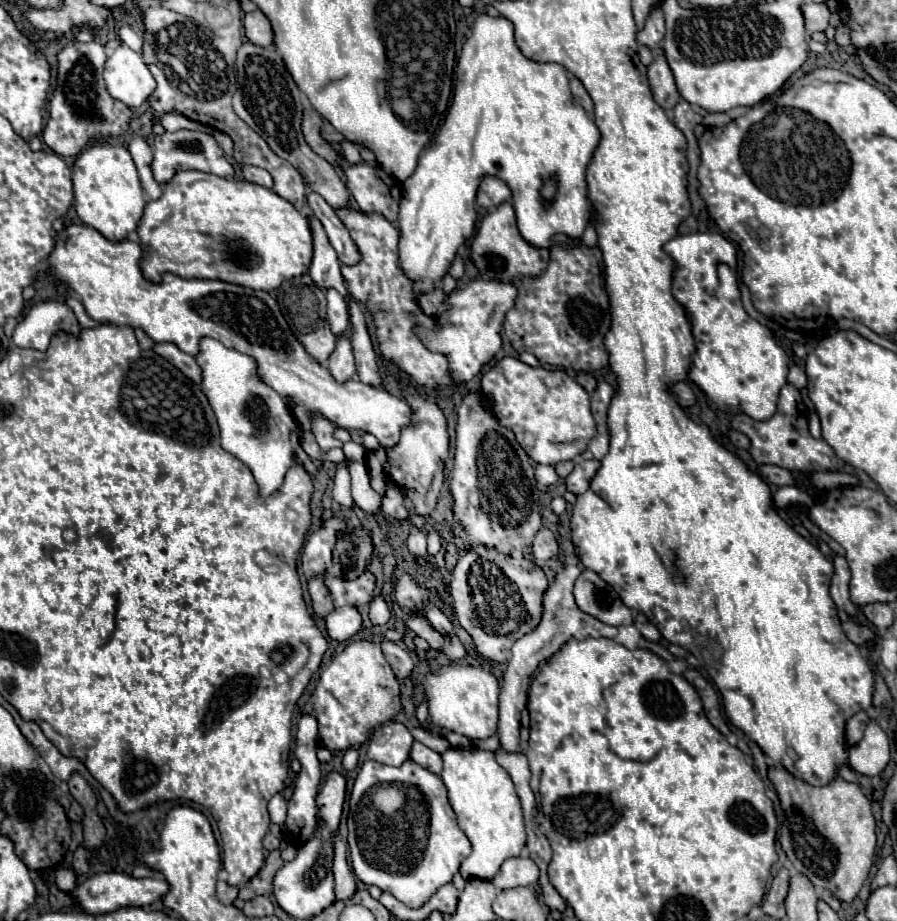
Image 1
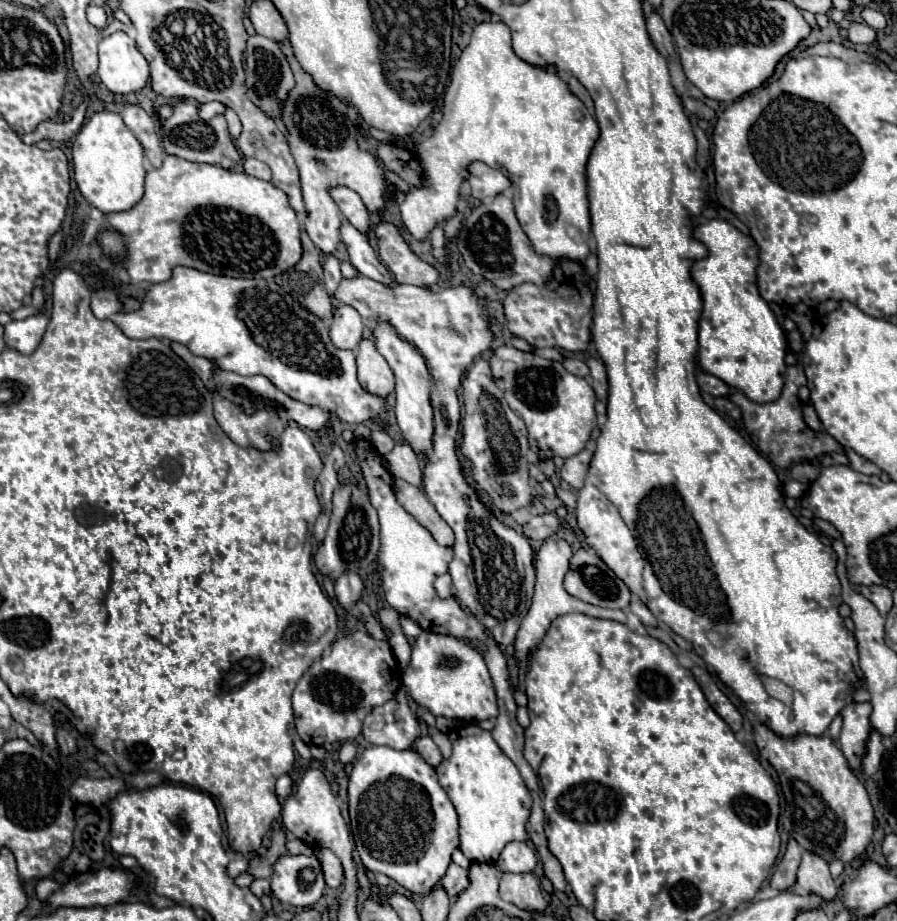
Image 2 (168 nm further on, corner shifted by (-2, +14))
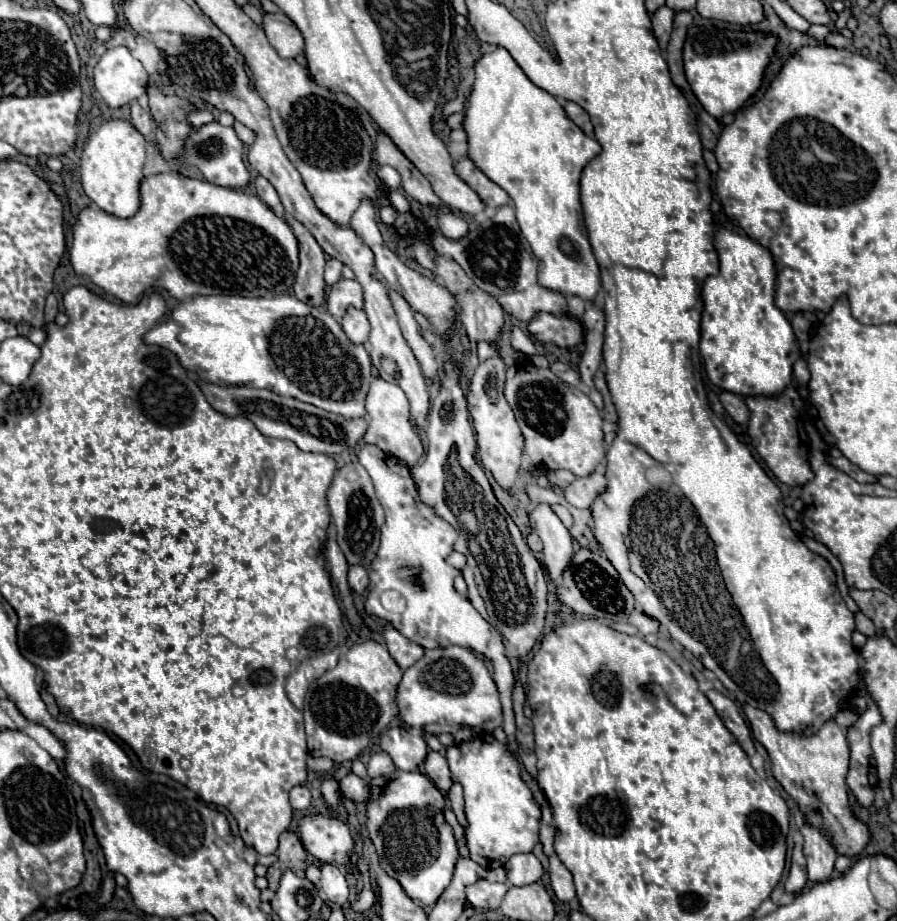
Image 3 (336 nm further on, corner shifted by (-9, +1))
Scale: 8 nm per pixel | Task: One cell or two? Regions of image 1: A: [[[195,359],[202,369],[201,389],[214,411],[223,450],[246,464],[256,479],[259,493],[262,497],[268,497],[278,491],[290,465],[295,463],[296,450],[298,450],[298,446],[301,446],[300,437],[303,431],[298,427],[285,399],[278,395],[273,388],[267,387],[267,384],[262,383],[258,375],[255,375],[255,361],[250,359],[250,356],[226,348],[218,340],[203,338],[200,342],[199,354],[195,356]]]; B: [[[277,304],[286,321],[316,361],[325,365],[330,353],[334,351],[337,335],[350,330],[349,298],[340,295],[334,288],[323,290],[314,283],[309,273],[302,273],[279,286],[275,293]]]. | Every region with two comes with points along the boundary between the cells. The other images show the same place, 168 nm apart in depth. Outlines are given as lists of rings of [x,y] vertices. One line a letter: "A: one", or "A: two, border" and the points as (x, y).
A: one
B: two, border (325, 290), (326, 318), (329, 328), (336, 335)

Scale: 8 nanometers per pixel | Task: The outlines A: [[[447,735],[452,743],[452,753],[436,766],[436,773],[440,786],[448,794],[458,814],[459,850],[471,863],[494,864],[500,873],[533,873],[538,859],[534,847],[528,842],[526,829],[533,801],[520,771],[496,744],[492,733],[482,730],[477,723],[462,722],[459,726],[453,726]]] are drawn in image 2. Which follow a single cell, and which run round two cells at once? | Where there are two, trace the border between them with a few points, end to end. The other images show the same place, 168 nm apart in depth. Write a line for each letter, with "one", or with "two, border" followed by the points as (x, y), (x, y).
A: two, border (527, 841), (510, 841), (501, 850), (495, 863)

